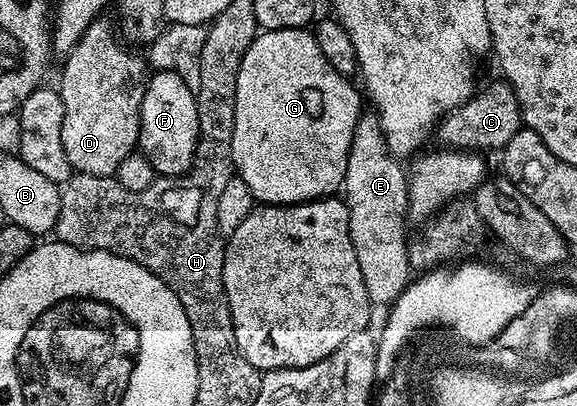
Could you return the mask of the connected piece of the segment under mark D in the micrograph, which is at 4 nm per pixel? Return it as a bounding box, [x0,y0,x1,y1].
[58,18,150,177]

